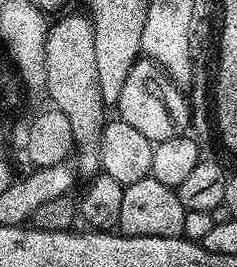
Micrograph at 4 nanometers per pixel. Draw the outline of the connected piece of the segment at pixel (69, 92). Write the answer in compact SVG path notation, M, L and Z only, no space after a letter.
M90 17L65 18L47 33L47 85L45 92L51 96L54 109L69 116L73 140L77 149L73 162L80 175L95 176L101 170L101 140L103 127L109 121L108 107L103 101L101 84L97 80L97 56L93 52L93 28Z

